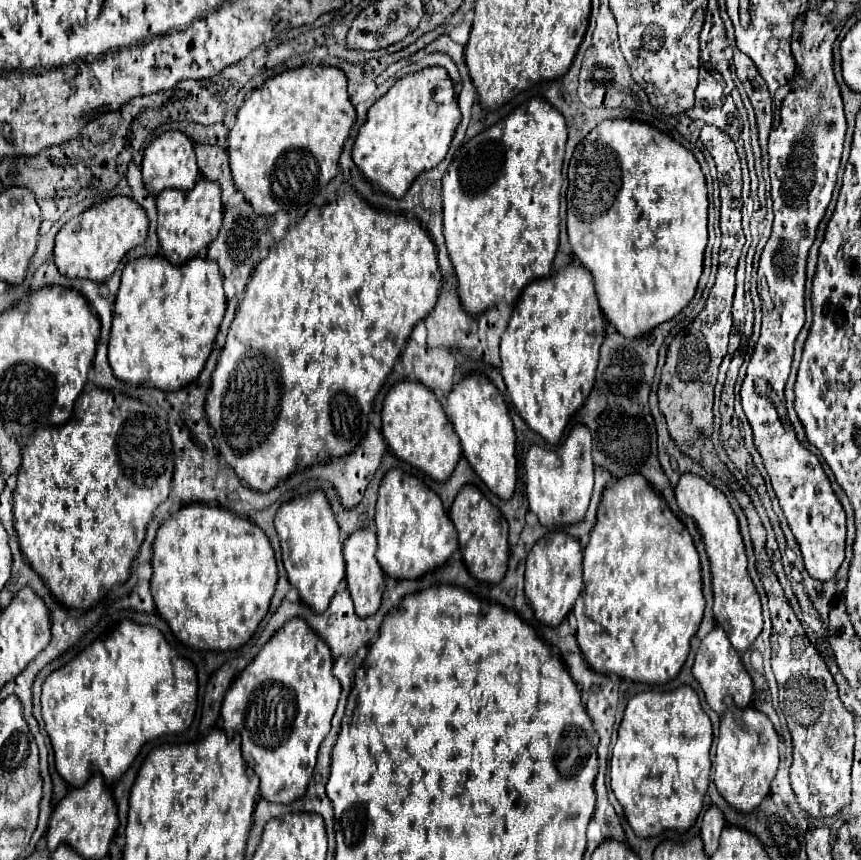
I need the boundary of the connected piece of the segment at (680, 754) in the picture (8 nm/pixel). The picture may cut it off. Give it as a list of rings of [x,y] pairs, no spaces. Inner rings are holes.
[[[684,685],[668,693],[646,691],[628,701],[618,727],[618,739],[612,749],[610,787],[638,837],[656,837],[666,829],[686,831],[694,825],[704,807],[704,795],[710,783],[710,747],[712,725],[692,687]]]

